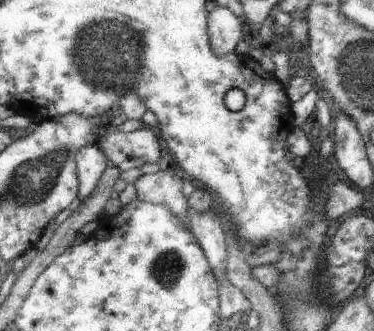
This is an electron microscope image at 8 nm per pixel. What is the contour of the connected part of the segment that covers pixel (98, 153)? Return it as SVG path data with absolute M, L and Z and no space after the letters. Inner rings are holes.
M94 145L82 148L82 152L78 156L78 165L79 198L84 200L96 192L96 188L98 188L98 184L101 184L102 177L111 165L111 161L99 145Z

